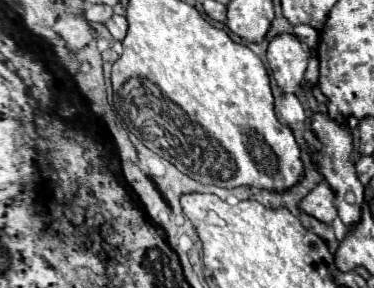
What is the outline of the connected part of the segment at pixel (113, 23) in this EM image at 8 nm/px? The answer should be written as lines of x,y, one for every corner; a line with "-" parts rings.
112,16
104,26
110,30
110,34
114,36
114,40
122,40
126,36
128,24
126,24
126,18
124,16

